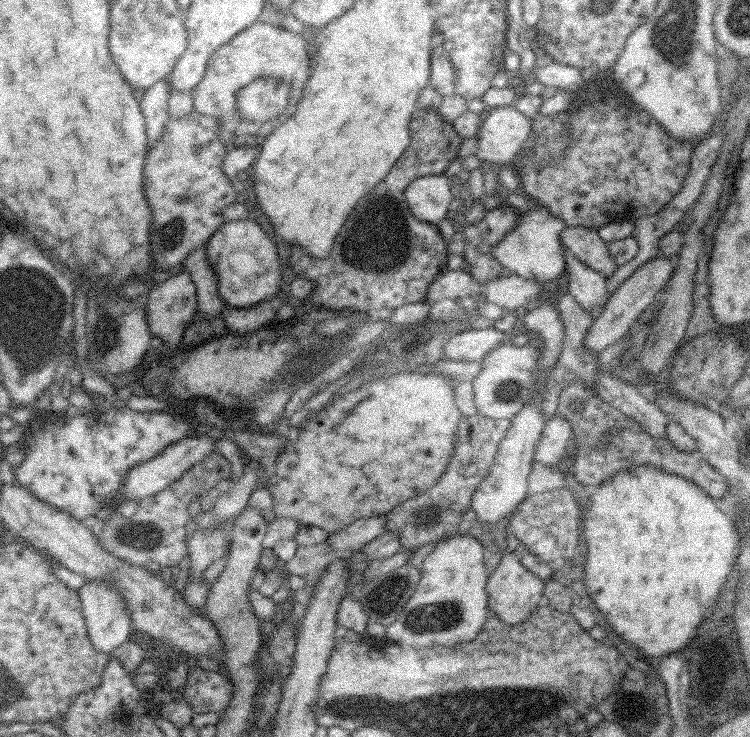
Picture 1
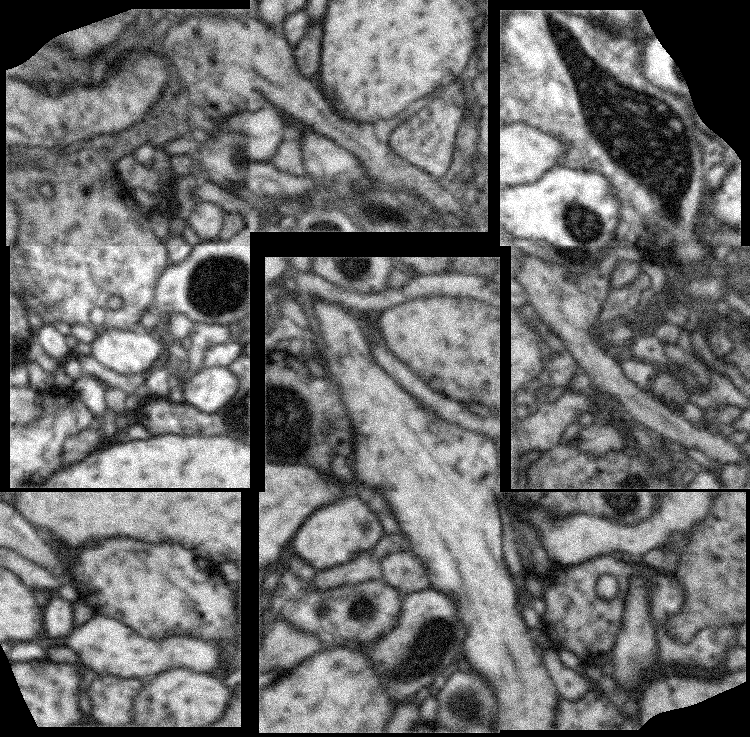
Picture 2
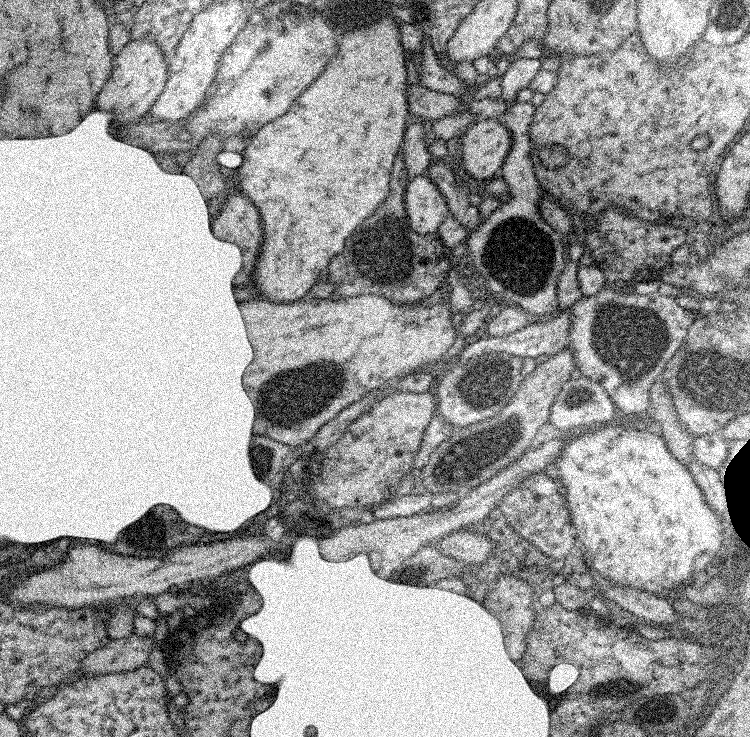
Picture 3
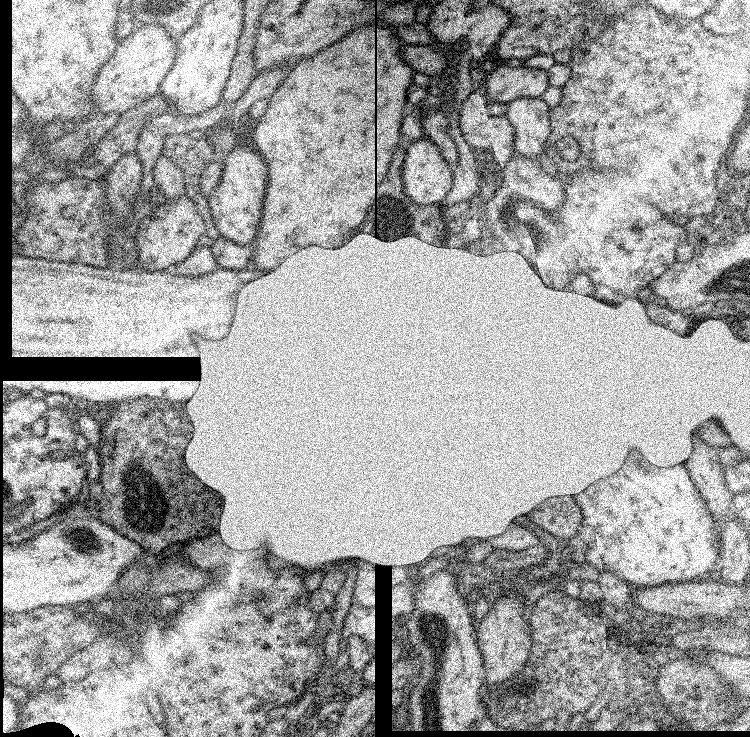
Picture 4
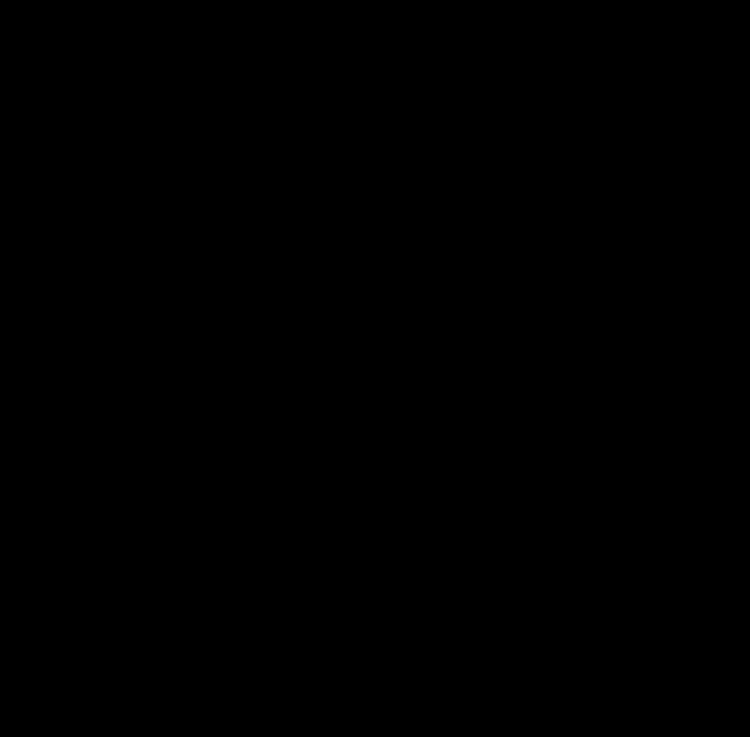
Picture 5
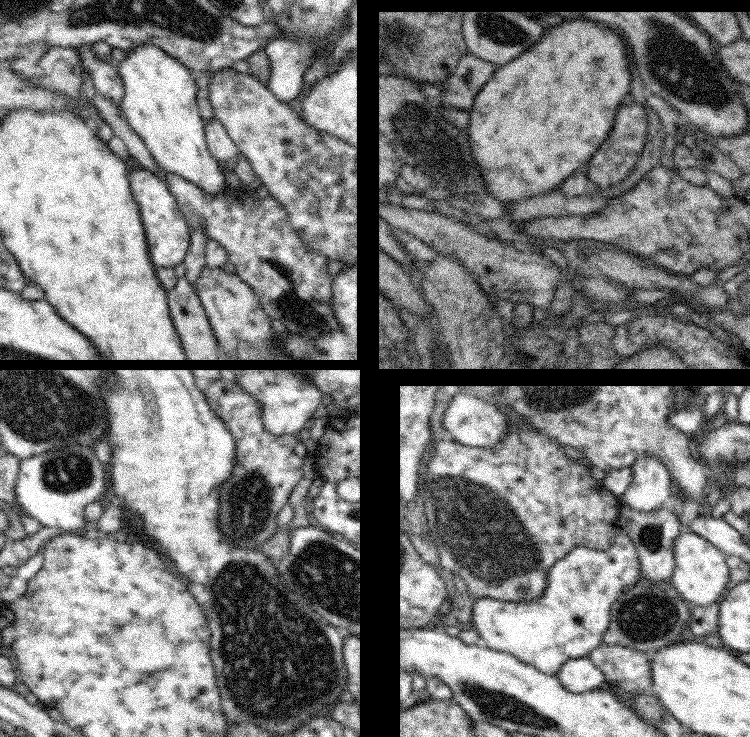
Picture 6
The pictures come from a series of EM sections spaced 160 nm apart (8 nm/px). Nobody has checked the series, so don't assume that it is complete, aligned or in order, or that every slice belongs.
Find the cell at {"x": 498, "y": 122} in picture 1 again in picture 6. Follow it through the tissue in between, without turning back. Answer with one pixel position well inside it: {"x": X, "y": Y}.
{"x": 701, "y": 577}

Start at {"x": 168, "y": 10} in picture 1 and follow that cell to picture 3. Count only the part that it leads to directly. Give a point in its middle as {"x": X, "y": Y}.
{"x": 137, "y": 74}

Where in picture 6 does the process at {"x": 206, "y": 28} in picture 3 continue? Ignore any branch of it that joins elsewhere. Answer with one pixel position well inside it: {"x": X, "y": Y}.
{"x": 160, "y": 104}

